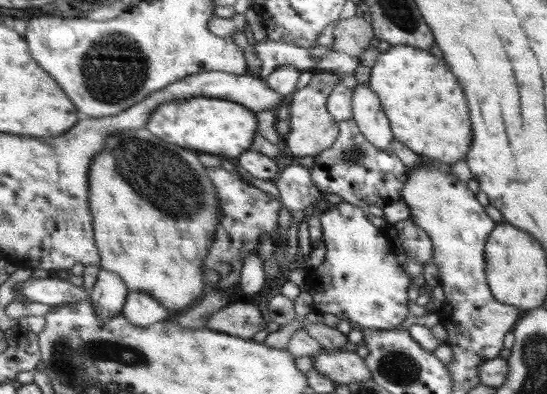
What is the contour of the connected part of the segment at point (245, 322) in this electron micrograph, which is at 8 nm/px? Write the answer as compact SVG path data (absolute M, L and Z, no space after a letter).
M238 299L237 302L208 315L205 327L240 338L252 339L254 334L266 327L266 322L258 306Z

